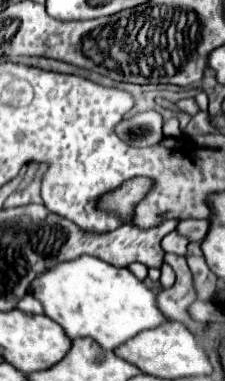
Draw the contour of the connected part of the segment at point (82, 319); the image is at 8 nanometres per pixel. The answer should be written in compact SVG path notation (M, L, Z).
M92 256L60 262L34 278L30 294L42 304L44 314L58 322L68 338L88 336L104 350L114 350L146 328L160 326L166 316L156 308L156 294L150 292L128 268L114 268Z

